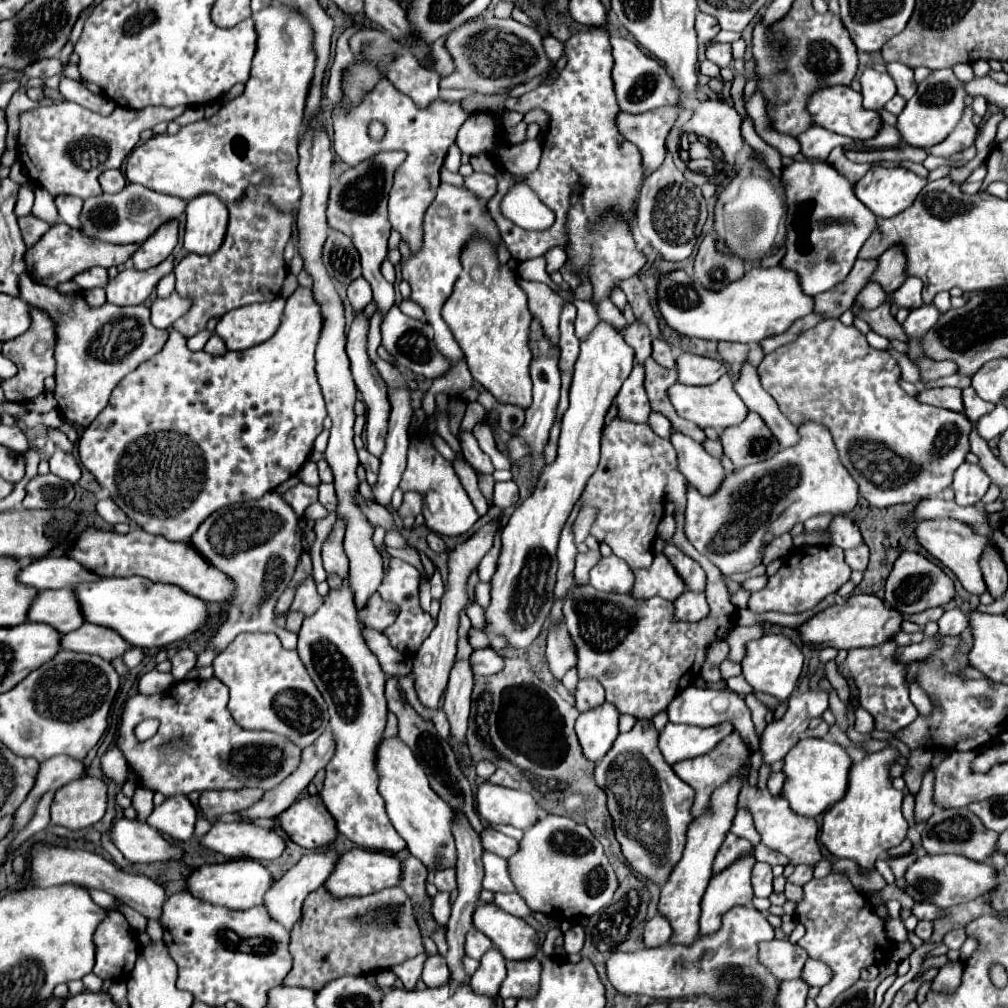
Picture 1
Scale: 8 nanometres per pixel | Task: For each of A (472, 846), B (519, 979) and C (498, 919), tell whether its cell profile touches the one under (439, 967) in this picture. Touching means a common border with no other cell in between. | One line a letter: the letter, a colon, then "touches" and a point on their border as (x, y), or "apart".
A: touches (449, 967)
B: apart
C: apart

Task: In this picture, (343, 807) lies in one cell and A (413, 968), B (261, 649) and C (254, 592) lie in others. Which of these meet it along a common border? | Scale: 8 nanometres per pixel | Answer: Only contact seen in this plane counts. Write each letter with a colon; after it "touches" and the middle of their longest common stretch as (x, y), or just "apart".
A: apart
B: touches (315, 685)
C: touches (297, 641)

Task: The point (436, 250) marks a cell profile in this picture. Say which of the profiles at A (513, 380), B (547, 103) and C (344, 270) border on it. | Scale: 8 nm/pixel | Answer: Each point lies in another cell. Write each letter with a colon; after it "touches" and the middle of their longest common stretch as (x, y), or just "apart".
A: touches (453, 289)
B: touches (493, 220)
C: apart

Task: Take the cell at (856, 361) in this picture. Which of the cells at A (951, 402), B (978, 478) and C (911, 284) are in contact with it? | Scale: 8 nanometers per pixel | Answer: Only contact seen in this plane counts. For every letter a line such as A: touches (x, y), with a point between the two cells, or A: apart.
A: touches (937, 406)
B: touches (954, 472)
C: apart

